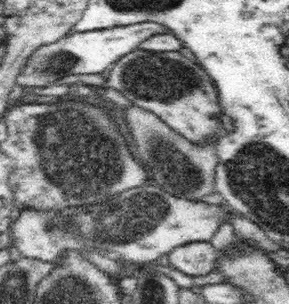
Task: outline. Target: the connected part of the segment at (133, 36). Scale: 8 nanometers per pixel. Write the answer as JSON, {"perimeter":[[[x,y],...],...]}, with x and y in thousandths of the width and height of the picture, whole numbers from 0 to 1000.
{"perimeter":[[[484,72],[439,86],[401,86],[356,99],[318,99],[301,105],[260,105],[260,112],[232,112],[232,118],[204,128],[190,145],[149,148],[128,171],[111,178],[111,201],[121,217],[114,230],[128,243],[142,243],[142,257],[156,263],[156,184],[183,184],[183,178],[239,178],[260,204],[239,217],[235,243],[273,237],[273,243],[336,243],[353,240],[426,191],[446,171],[474,161],[481,145],[529,118],[529,112],[585,109],[585,95],[571,86],[547,82],[543,72]]]}

